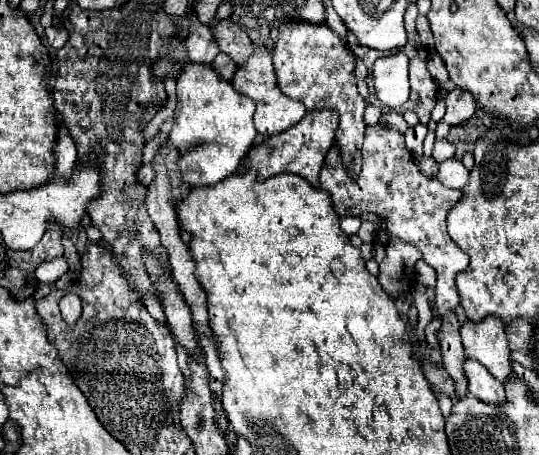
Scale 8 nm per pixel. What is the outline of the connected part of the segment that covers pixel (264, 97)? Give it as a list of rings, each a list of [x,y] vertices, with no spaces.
[[[258,44],[256,50],[252,52],[252,58],[248,58],[248,62],[244,62],[244,66],[240,66],[236,70],[236,74],[232,78],[232,86],[240,94],[244,94],[244,96],[248,96],[248,98],[252,98],[256,102],[254,126],[264,136],[274,136],[274,134],[280,134],[280,132],[292,128],[306,114],[306,106],[304,104],[300,104],[298,100],[288,98],[288,96],[284,96],[280,92],[276,76],[274,76],[274,68],[272,68],[272,56],[262,44]]]

